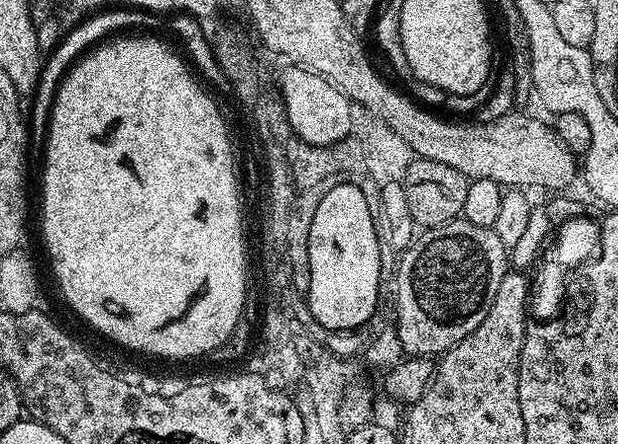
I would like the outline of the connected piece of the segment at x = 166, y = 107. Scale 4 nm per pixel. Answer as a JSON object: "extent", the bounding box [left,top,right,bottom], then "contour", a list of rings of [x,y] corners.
{"extent":[39,33,245,355],"contour":[[[133,33],[130,39],[110,38],[81,55],[65,72],[57,87],[43,144],[45,172],[41,175],[39,239],[45,242],[48,266],[56,270],[56,290],[73,299],[82,318],[88,317],[89,323],[97,323],[101,331],[109,331],[122,341],[131,341],[134,347],[149,348],[164,355],[193,355],[193,352],[221,343],[232,328],[235,309],[241,307],[245,259],[241,259],[241,219],[237,219],[237,191],[233,191],[239,175],[233,164],[229,127],[216,101],[197,84],[198,76],[189,72],[188,62],[185,64],[163,40],[152,39],[149,35],[152,34]]]}

